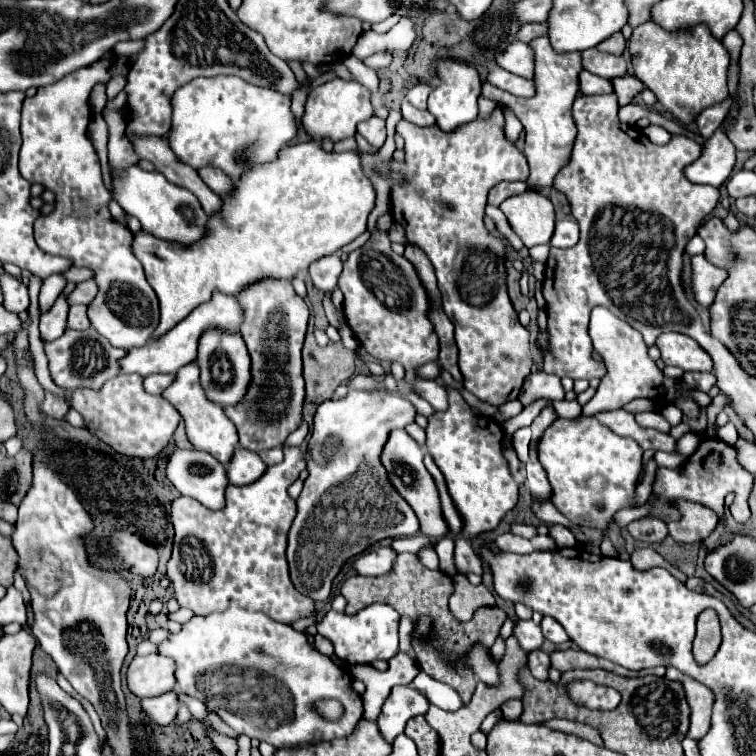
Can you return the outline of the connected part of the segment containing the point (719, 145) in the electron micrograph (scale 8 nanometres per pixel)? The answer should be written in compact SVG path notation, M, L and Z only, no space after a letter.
M720 126L704 144L702 156L696 162L692 162L684 174L694 184L708 184L718 188L730 176L734 162L736 162L734 144L730 142L724 126Z

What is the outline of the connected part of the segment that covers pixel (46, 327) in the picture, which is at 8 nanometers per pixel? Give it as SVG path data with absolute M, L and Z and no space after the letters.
M60 296L60 298L56 300L56 304L52 306L52 310L40 316L40 342L42 342L42 344L46 344L46 342L50 342L50 340L56 340L58 336L64 334L66 312L68 312L66 296Z

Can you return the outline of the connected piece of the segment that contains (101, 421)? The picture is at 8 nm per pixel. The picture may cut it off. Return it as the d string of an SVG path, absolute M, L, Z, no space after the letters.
M120 374L108 380L102 390L78 388L70 396L70 406L80 412L84 418L84 426L106 444L110 444L116 452L128 456L150 458L160 454L160 450L170 442L180 414L178 410L166 402L162 396L152 396L142 388L142 376Z

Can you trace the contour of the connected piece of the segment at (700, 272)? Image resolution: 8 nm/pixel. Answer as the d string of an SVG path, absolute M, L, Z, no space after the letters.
M702 254L692 258L692 292L700 306L710 306L716 288L726 280L728 272L712 266Z

